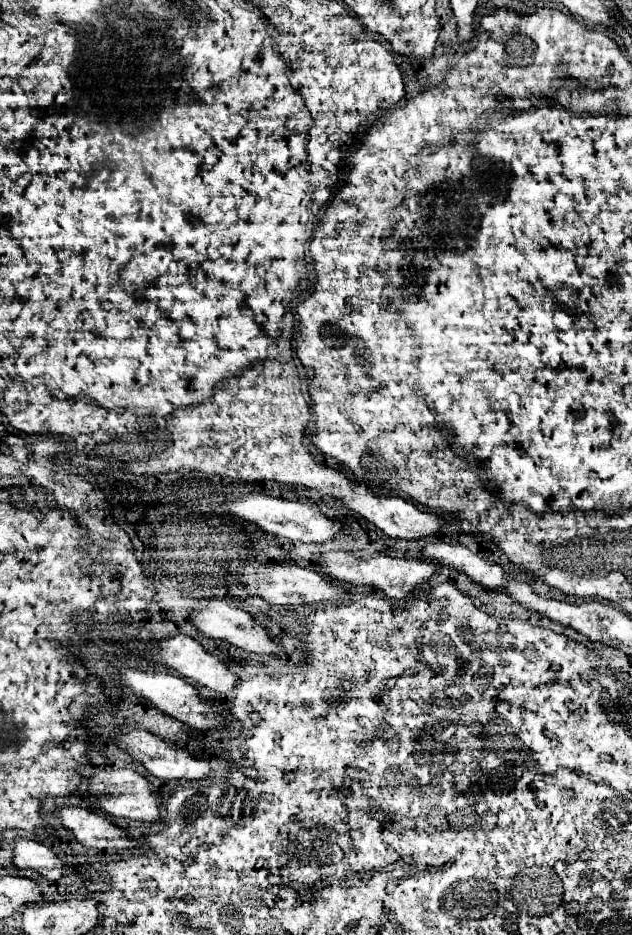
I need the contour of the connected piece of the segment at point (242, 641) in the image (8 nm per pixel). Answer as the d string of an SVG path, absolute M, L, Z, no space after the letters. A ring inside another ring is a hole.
M211 597L205 601L205 607L201 609L193 609L189 613L189 621L195 625L197 631L201 631L203 635L207 637L213 637L213 639L221 639L221 641L227 641L235 647L241 647L245 651L253 651L253 653L275 653L279 655L281 653L281 647L271 641L271 637L267 635L265 627L261 627L249 613L245 613L243 609L239 607L233 607L229 605L229 601L225 597Z

